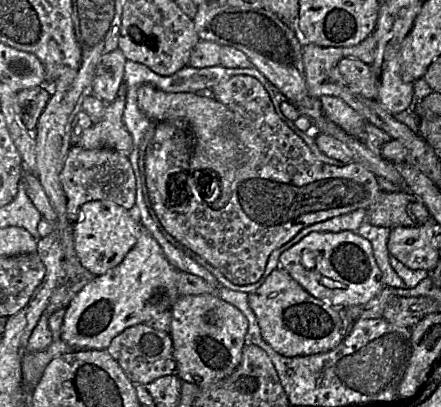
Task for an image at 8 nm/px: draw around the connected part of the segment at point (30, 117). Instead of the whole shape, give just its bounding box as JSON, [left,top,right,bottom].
[16,85,51,132]

